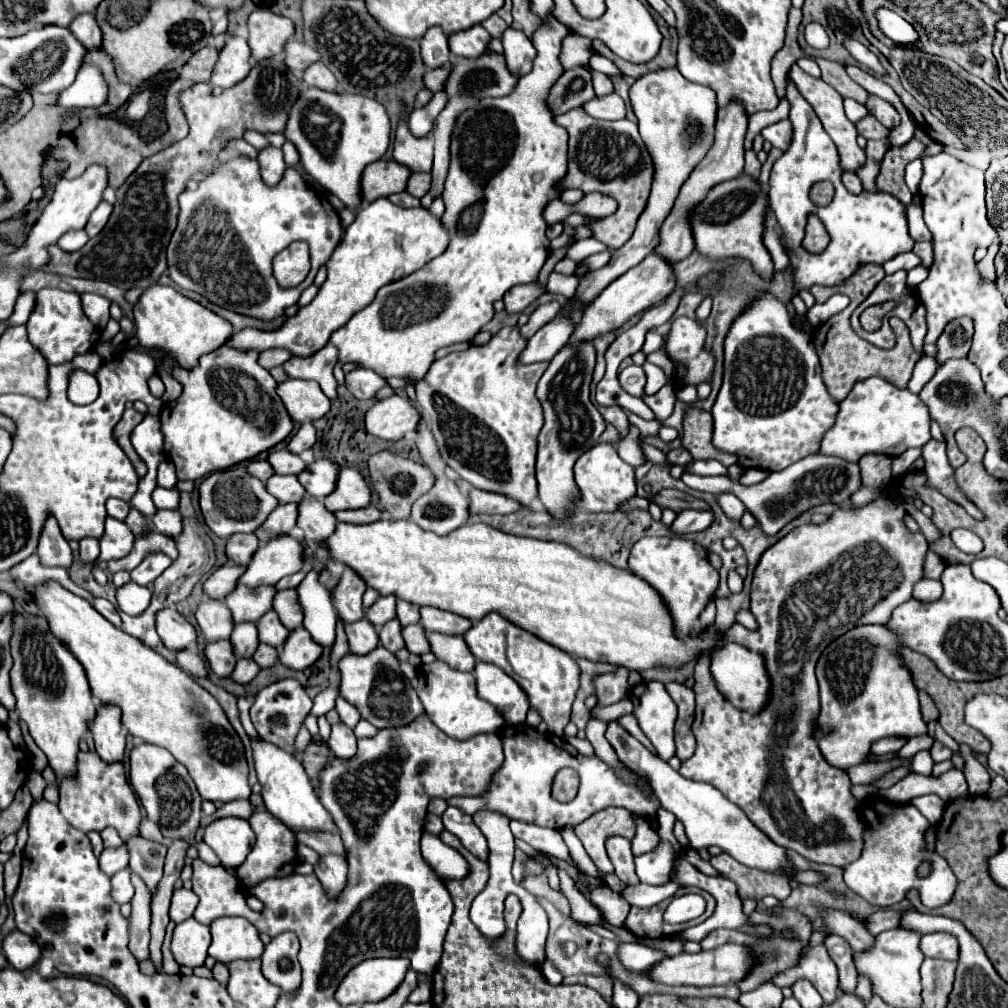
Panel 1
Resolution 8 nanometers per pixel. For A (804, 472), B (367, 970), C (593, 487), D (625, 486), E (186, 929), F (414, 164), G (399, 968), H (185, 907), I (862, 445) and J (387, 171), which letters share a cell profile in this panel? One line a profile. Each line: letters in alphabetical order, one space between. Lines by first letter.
A
B G
C D
E
F
H
I
J

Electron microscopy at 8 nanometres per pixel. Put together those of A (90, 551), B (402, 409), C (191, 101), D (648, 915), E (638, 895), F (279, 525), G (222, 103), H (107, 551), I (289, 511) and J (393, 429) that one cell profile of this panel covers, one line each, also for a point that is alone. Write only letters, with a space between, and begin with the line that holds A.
A
B J
C G
D
E
F I
H

